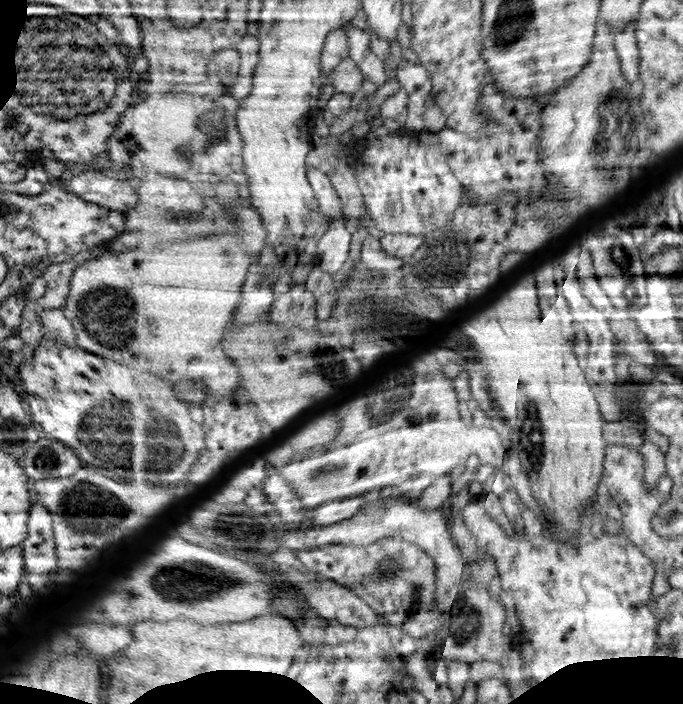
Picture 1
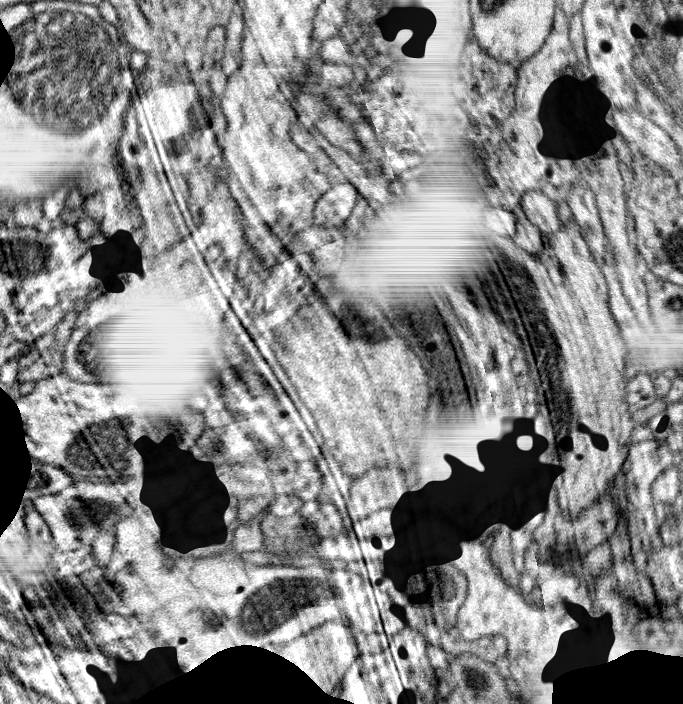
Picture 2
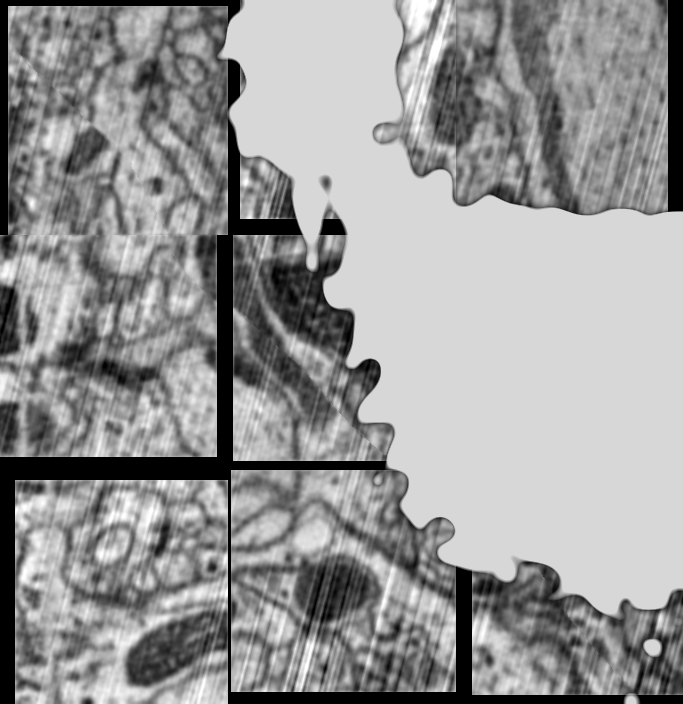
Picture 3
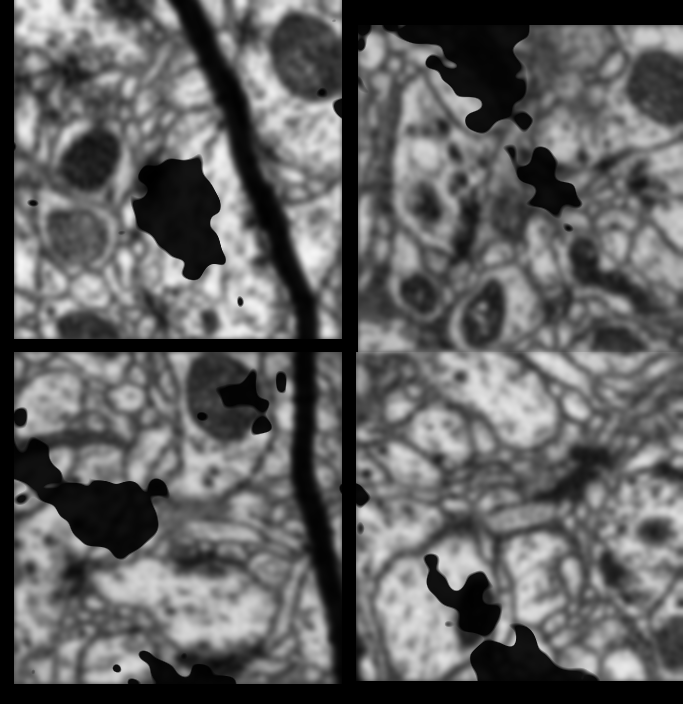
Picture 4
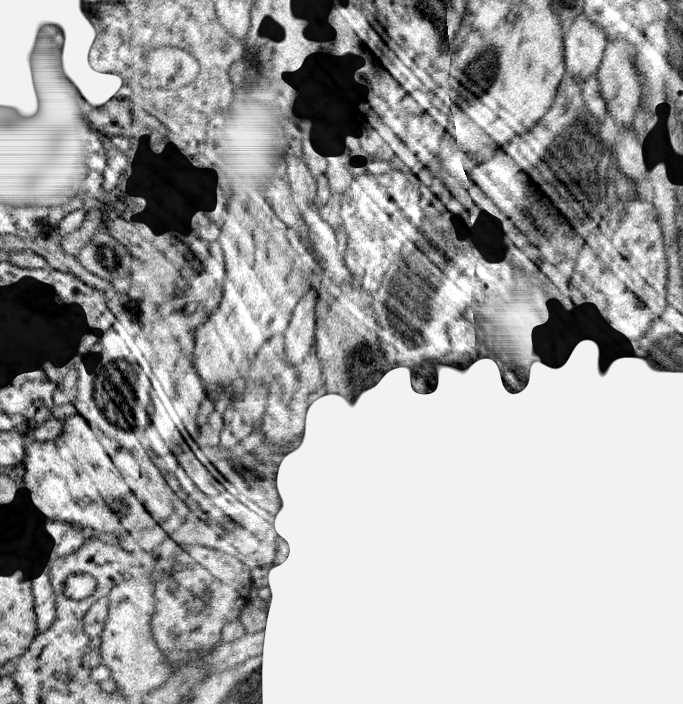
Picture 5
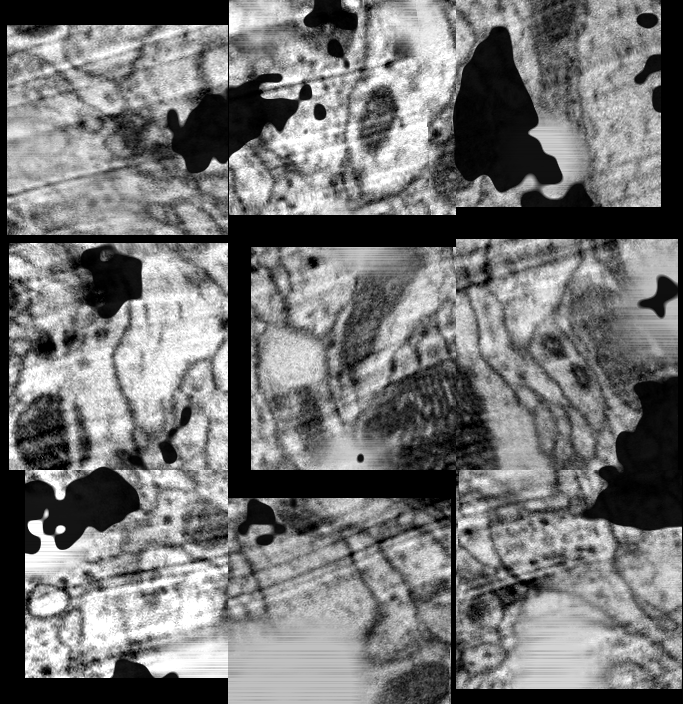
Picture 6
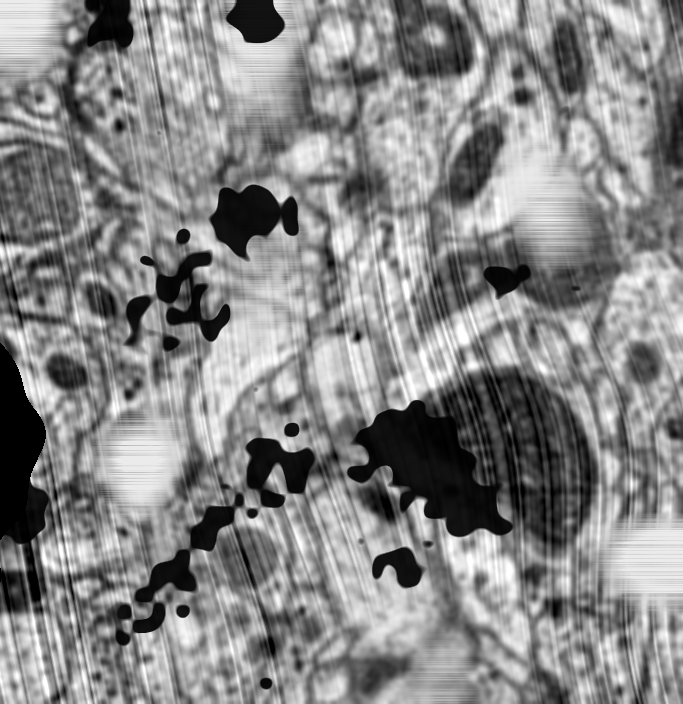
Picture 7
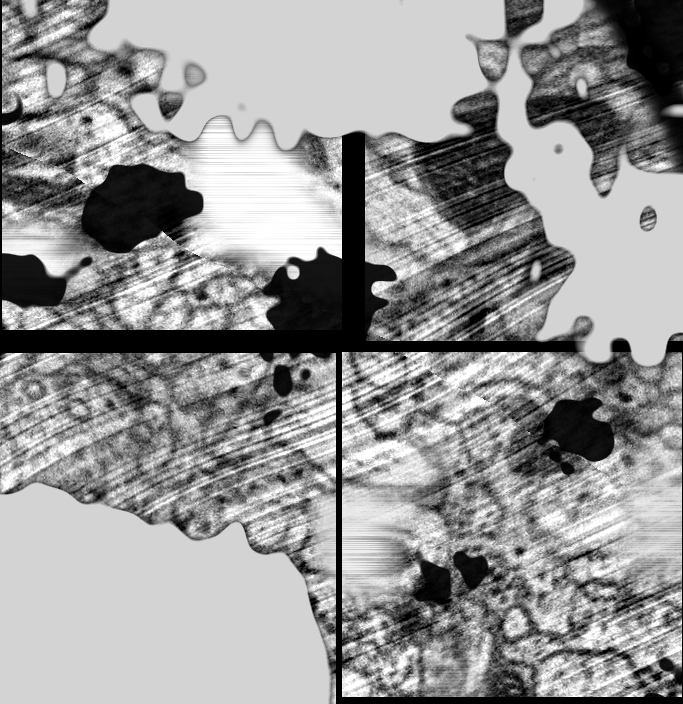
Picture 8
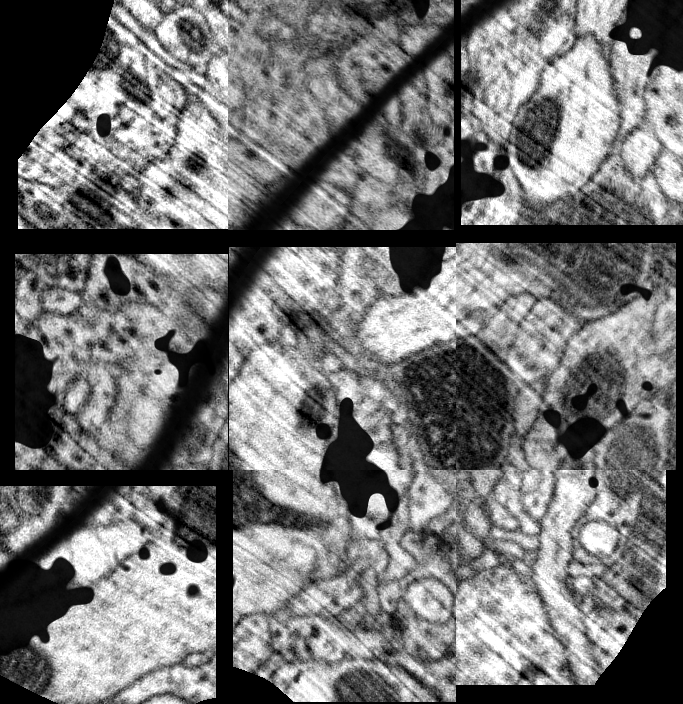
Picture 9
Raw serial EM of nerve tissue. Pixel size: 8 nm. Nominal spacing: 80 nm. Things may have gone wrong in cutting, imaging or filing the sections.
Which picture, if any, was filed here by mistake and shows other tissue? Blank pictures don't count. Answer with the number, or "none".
4

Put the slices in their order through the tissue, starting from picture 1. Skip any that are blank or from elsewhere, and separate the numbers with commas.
1, 2, 3, 5, 6, 7, 8, 9

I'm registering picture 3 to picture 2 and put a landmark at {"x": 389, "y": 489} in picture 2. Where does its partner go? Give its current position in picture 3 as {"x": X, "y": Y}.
{"x": 263, "y": 492}

